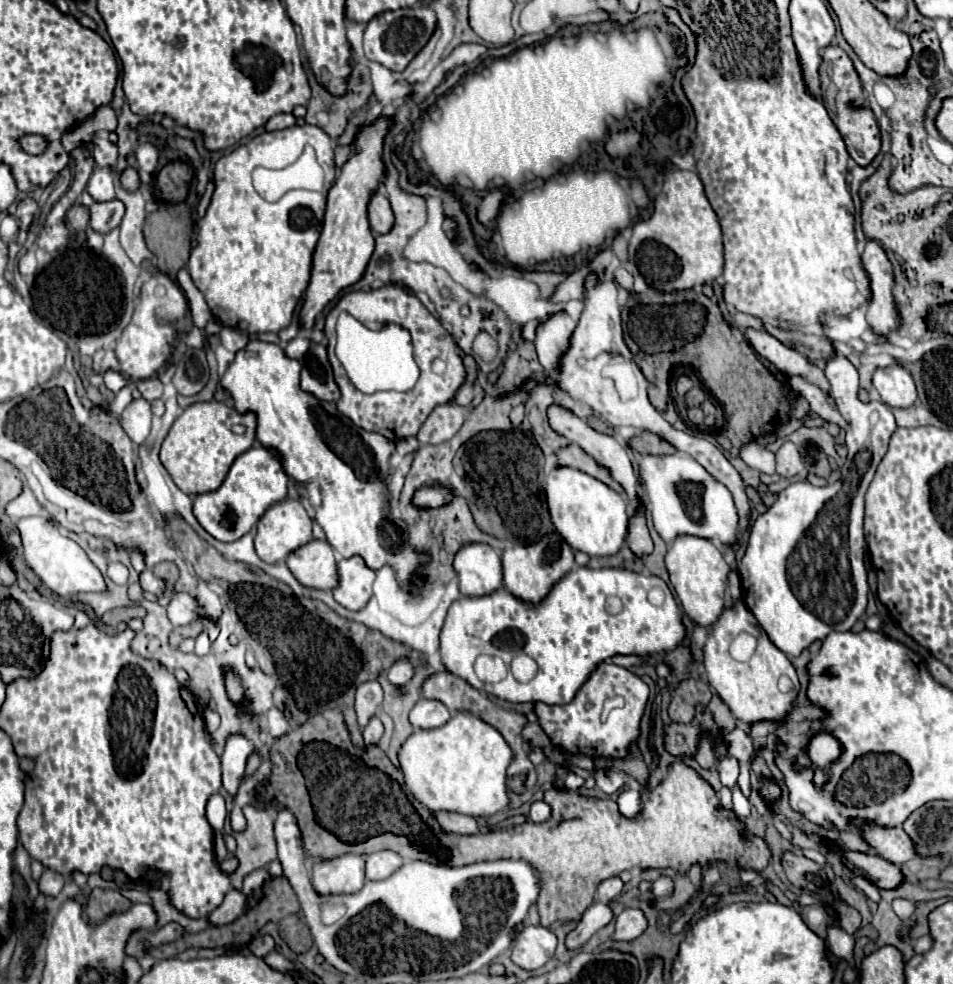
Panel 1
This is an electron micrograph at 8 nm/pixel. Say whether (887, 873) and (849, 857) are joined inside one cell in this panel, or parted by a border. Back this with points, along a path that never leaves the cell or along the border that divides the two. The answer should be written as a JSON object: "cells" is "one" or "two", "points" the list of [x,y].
{"cells":"one","points":[[868,864]]}

